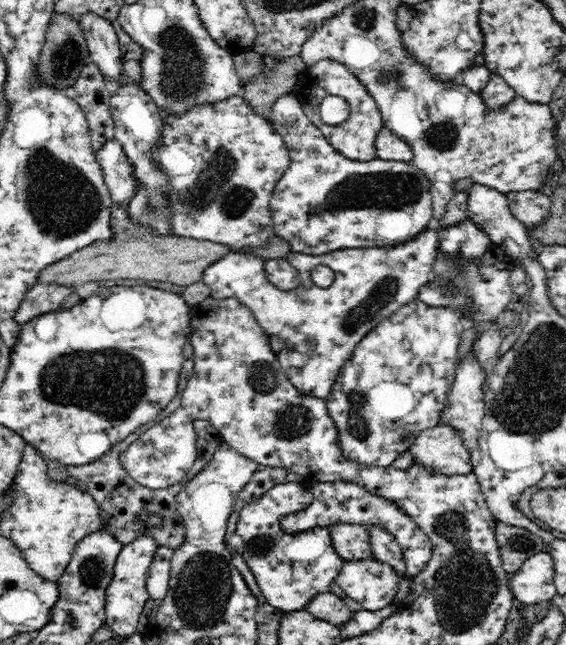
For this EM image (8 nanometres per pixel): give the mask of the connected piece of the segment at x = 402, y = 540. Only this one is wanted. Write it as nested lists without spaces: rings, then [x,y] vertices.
[[[334,482],[314,483],[309,490],[313,494],[312,504],[300,512],[288,513],[280,520],[284,532],[296,533],[310,529],[316,525],[330,528],[332,524],[361,524],[368,527],[370,523],[380,523],[383,528],[395,536],[396,542],[402,547],[406,577],[414,579],[422,573],[431,562],[431,541],[429,536],[414,522],[412,517],[404,514],[396,505],[378,495],[369,494],[365,488],[356,483]]]

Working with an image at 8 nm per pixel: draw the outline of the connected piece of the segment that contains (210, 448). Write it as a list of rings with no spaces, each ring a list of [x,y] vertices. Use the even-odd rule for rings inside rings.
[[[195,420],[196,449],[193,465],[187,475],[178,483],[178,487],[184,486],[191,478],[198,475],[204,467],[214,458],[214,454],[222,444],[222,434],[217,428],[205,420]]]

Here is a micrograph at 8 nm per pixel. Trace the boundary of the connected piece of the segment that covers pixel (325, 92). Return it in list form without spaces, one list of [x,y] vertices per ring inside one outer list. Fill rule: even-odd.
[[[320,60],[304,70],[293,88],[293,96],[300,102],[305,116],[312,124],[319,126],[324,137],[327,137],[333,148],[342,156],[362,163],[378,158],[375,138],[384,128],[384,120],[380,115],[379,106],[372,99],[371,93],[368,93],[367,86],[359,77],[354,76],[343,64],[340,64],[340,61]],[[331,95],[342,96],[351,109],[349,118],[337,126],[323,124],[319,117],[319,105],[326,96]]]

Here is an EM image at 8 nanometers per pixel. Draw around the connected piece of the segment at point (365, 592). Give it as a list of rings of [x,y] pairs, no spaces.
[[[374,557],[344,560],[335,583],[346,596],[362,604],[363,610],[375,612],[394,603],[404,573],[386,561]]]

